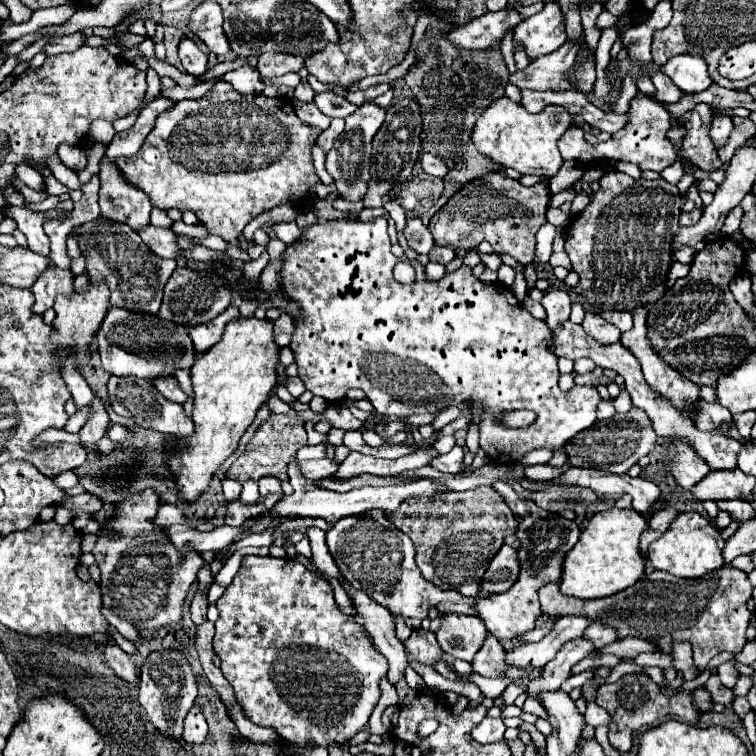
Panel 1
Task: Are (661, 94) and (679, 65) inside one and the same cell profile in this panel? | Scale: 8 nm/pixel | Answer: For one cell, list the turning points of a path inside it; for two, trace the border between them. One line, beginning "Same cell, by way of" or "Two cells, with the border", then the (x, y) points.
Two cells, with the border (661, 70), (670, 76), (672, 82), (680, 88), (682, 94)

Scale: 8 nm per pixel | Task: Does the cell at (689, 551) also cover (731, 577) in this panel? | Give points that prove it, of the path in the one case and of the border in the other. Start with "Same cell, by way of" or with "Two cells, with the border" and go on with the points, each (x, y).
Two cells, with the border (656, 570), (663, 570), (680, 578), (694, 579), (714, 573), (714, 570), (722, 569), (725, 565)

